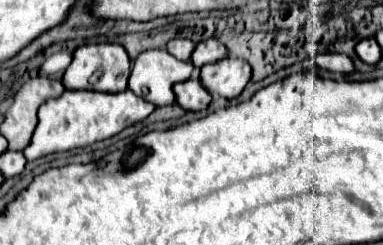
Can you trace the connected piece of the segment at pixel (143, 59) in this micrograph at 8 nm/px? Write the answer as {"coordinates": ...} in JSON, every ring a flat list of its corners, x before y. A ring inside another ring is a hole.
{"coordinates":[[146,50,134,60,128,88,156,106,168,106,174,104,172,86,188,80,192,72,190,62,182,62,166,50]]}

